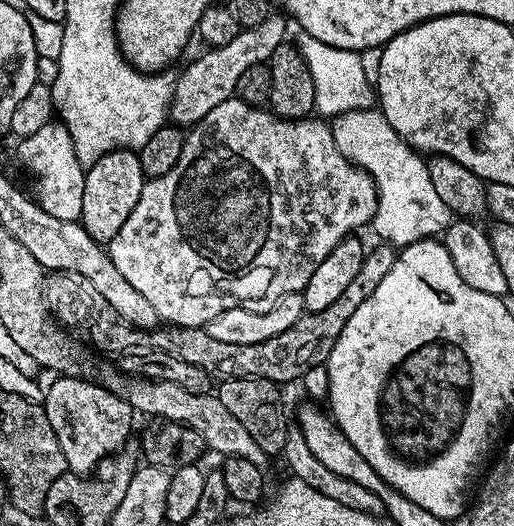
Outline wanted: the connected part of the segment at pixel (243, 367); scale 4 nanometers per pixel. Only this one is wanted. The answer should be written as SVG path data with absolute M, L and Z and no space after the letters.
M379 245L367 252L362 261L362 269L358 269L350 285L326 309L306 313L290 329L278 333L278 337L270 337L266 341L258 341L258 345L230 345L227 341L218 341L210 337L207 329L202 327L169 326L168 331L156 329L151 332L148 343L160 353L177 355L182 361L190 361L190 365L198 365L205 373L217 380L226 379L269 379L271 383L285 385L291 379L300 381L308 369L320 364L327 364L330 349L334 349L334 341L346 329L346 321L354 317L358 305L378 289L382 277L390 273L390 265L394 265L398 251L391 245Z

